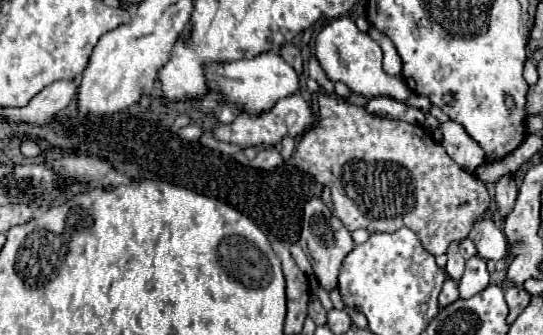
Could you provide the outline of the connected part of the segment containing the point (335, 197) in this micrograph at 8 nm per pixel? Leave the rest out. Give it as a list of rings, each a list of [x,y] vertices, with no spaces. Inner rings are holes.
[[[319,96],[319,126],[305,132],[293,152],[293,160],[299,170],[311,174],[323,184],[323,202],[345,224],[349,232],[365,228],[369,234],[395,232],[403,226],[411,228],[423,248],[433,254],[445,254],[447,246],[455,240],[467,238],[473,224],[489,208],[491,196],[485,184],[471,172],[455,164],[445,148],[437,144],[425,128],[401,120],[387,120],[369,114],[361,106],[339,102],[333,96]]]

